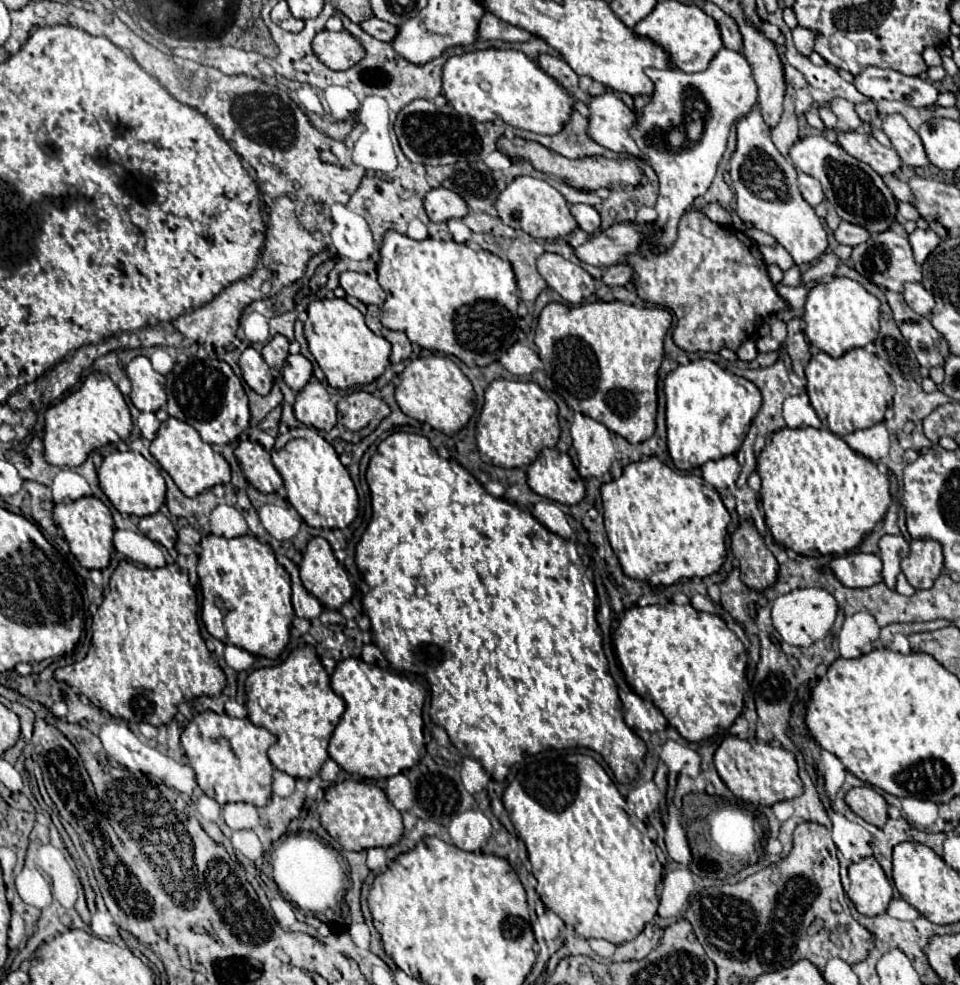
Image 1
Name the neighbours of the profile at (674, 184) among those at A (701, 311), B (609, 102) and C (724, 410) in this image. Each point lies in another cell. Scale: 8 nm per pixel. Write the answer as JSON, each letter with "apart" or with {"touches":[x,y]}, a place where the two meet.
{"A":{"touches":[677,232]},"B":{"touches":[634,140]},"C":"apart"}

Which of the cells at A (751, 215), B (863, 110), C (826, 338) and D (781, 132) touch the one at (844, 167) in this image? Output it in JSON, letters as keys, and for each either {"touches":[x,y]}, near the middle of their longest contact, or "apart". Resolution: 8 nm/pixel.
{"A":{"touches":[792,164]},"B":"apart","C":"apart","D":{"touches":[792,145]}}

